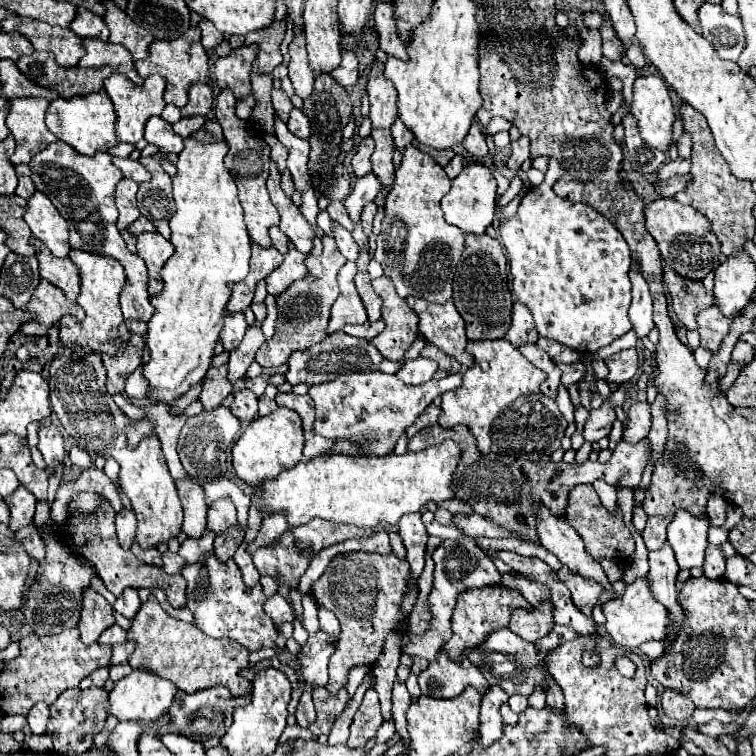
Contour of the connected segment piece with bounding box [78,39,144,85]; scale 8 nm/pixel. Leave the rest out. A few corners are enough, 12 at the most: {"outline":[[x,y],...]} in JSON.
{"outline":[[84,39],[78,67],[106,67],[124,73],[132,83],[136,73],[126,47],[102,39]]}

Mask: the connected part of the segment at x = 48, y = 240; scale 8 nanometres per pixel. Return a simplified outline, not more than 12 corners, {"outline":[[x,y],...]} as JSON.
{"outline":[[44,193],[28,199],[24,221],[54,255],[70,251],[68,225]]}

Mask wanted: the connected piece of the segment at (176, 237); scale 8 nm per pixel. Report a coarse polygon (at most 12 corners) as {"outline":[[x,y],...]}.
{"outline":[[184,139],[144,377],[204,379],[250,237],[224,141]]}

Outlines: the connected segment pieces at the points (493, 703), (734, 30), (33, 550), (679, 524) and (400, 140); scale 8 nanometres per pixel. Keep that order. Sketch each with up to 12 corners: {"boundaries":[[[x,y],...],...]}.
{"boundaries":[[[490,687],[482,699],[480,743],[492,745],[502,735],[502,687]],[[704,1],[702,37],[718,57],[738,61],[744,49],[740,17]],[[30,523],[16,531],[34,561],[44,559],[46,543],[40,529]],[[676,511],[668,543],[680,569],[704,565],[708,517]],[[400,117],[392,125],[394,145],[402,151],[414,139]]]}

